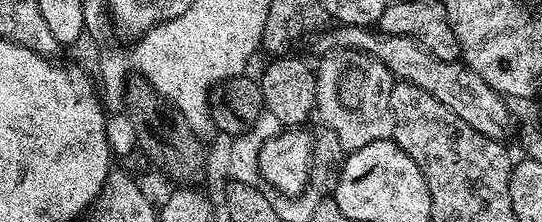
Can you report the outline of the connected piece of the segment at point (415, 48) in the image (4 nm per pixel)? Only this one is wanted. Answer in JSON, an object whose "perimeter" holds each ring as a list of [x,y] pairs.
{"perimeter":[[[340,25],[335,29],[339,30],[332,29],[330,32],[320,33],[314,39],[319,52],[330,52],[336,48],[342,48],[369,54],[389,71],[392,79],[416,86],[418,90],[425,92],[445,108],[449,108],[453,116],[465,120],[465,124],[481,136],[492,140],[506,139],[506,134],[511,130],[511,114],[507,111],[508,103],[495,90],[489,88],[485,80],[477,76],[477,72],[473,72],[462,61],[437,60],[432,54],[422,50],[412,38],[389,36],[362,26]]]}

